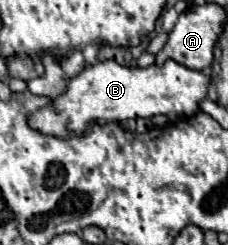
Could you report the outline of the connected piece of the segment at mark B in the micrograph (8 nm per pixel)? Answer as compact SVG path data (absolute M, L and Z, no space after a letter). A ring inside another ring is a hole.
M172 59L164 67L124 67L116 61L98 61L96 65L86 65L76 77L66 79L66 91L50 99L48 105L28 113L28 125L42 135L52 137L80 137L90 125L168 115L172 121L188 119L198 111L198 103L206 97L208 77L202 71L192 71Z

